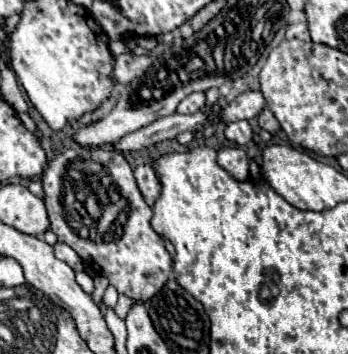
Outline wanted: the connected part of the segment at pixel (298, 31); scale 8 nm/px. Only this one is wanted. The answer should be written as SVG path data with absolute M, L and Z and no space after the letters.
M306 23L288 25L288 27L286 27L286 39L300 39L300 41L310 41L310 35L308 35L308 27L306 27Z

